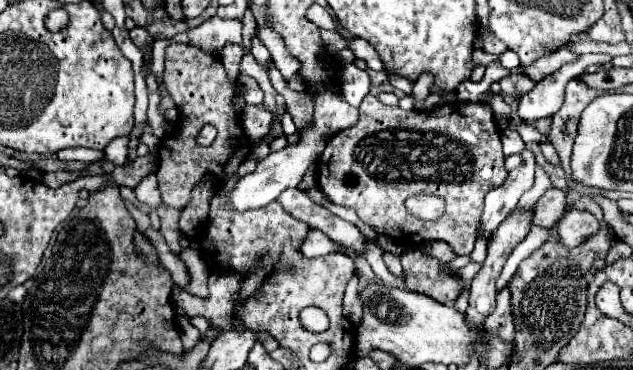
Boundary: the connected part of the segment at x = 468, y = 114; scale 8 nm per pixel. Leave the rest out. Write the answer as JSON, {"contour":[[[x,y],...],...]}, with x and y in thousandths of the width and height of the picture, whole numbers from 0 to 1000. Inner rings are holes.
{"contour":[[[580,257],[567,284],[567,327],[558,349],[532,359],[520,376],[501,451],[504,451],[504,505],[529,554],[561,565],[567,592],[592,614],[602,635],[630,651],[640,668],[662,662],[665,651],[703,651],[719,684],[738,689],[747,678],[750,646],[760,619],[760,565],[763,538],[773,511],[782,511],[798,489],[801,462],[795,451],[795,408],[788,343],[776,284],[769,278],[703,278],[687,300],[637,300],[630,289],[605,284],[592,257]],[[681,516],[703,532],[706,559],[700,586],[687,597],[665,597],[640,570],[637,543],[646,527]]]}

